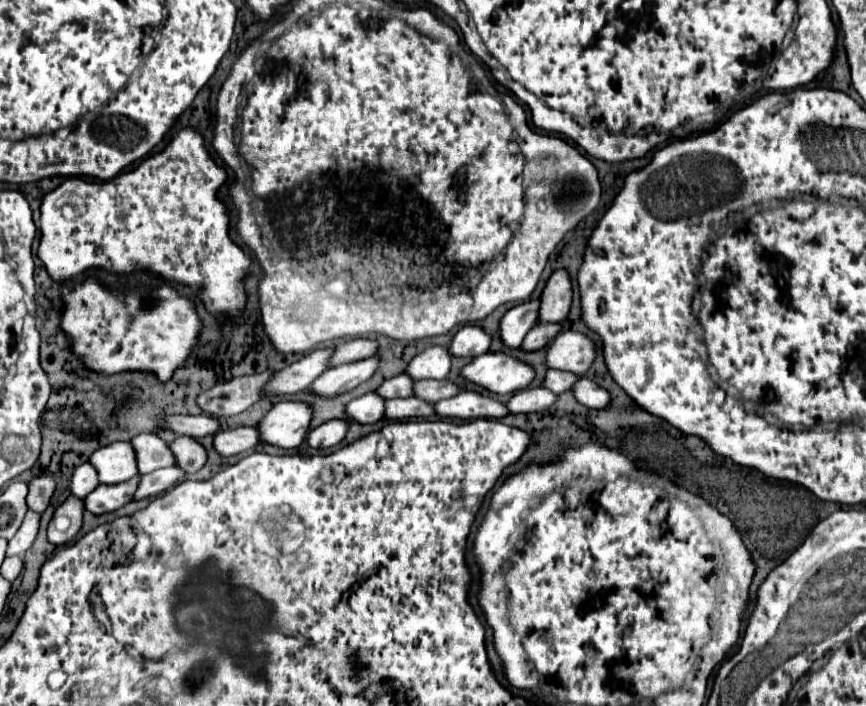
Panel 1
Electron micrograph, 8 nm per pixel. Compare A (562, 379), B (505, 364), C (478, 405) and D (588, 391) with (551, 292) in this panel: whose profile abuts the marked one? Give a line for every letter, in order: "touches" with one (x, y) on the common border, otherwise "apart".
A: apart
B: apart
C: apart
D: apart

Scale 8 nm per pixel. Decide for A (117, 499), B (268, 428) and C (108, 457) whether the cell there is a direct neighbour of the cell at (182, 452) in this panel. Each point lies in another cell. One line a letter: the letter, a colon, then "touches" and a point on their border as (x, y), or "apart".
A: apart
B: apart
C: apart

